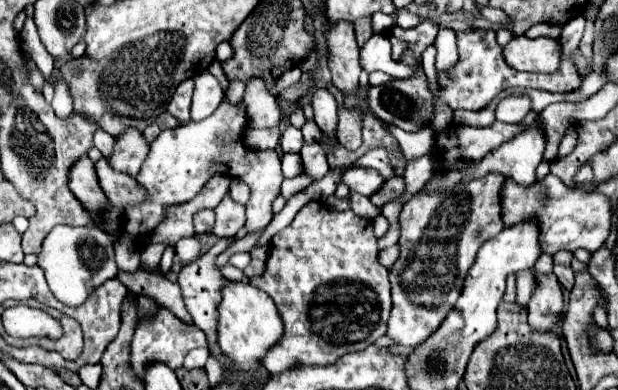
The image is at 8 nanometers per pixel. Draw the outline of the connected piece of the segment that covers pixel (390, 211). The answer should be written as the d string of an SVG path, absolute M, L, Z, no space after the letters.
M396 199L392 203L386 203L386 207L382 207L382 215L390 221L390 223L396 223L398 221L398 215L402 211L402 201Z

